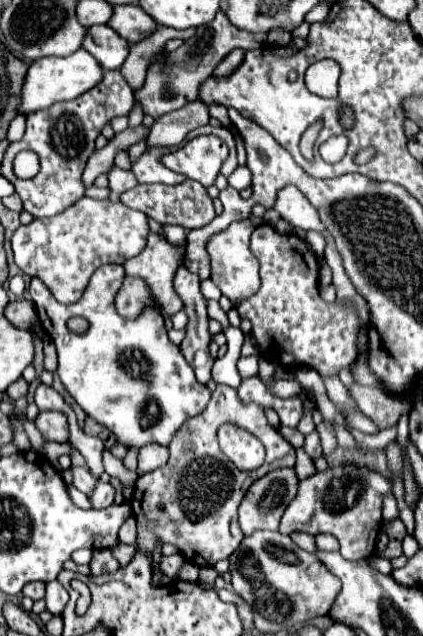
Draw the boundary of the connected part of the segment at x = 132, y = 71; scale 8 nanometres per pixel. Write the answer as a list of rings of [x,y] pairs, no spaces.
[[[158,26],[158,30],[144,38],[142,42],[134,44],[130,48],[130,54],[126,58],[126,62],[122,64],[120,72],[124,76],[124,80],[128,82],[128,86],[132,90],[136,90],[138,86],[144,84],[146,80],[146,70],[148,70],[148,64],[150,64],[150,58],[160,52],[160,48],[172,40],[172,38],[182,38],[182,40],[188,40],[196,30],[176,30],[176,28],[162,28]]]

